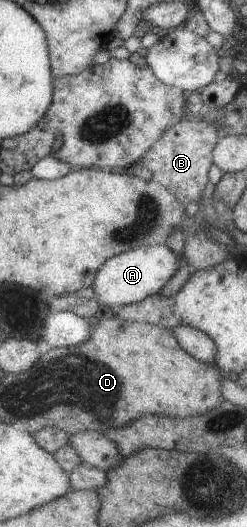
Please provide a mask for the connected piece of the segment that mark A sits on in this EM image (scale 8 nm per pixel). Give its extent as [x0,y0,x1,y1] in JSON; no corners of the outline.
[91,244,179,310]

